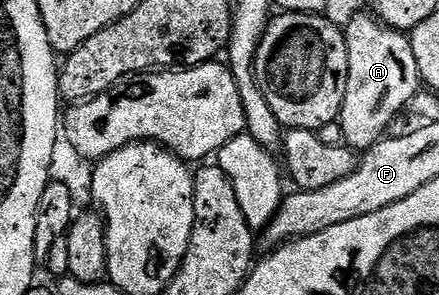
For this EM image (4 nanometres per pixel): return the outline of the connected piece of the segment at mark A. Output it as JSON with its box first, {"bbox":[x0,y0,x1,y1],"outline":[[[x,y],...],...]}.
{"bbox":[338,17,422,152],"outline":[[[367,17],[350,19],[344,30],[348,79],[338,121],[344,142],[357,152],[368,150],[375,142],[381,141],[389,133],[388,125],[407,111],[408,102],[422,90],[411,37],[391,30],[375,17]]]}

